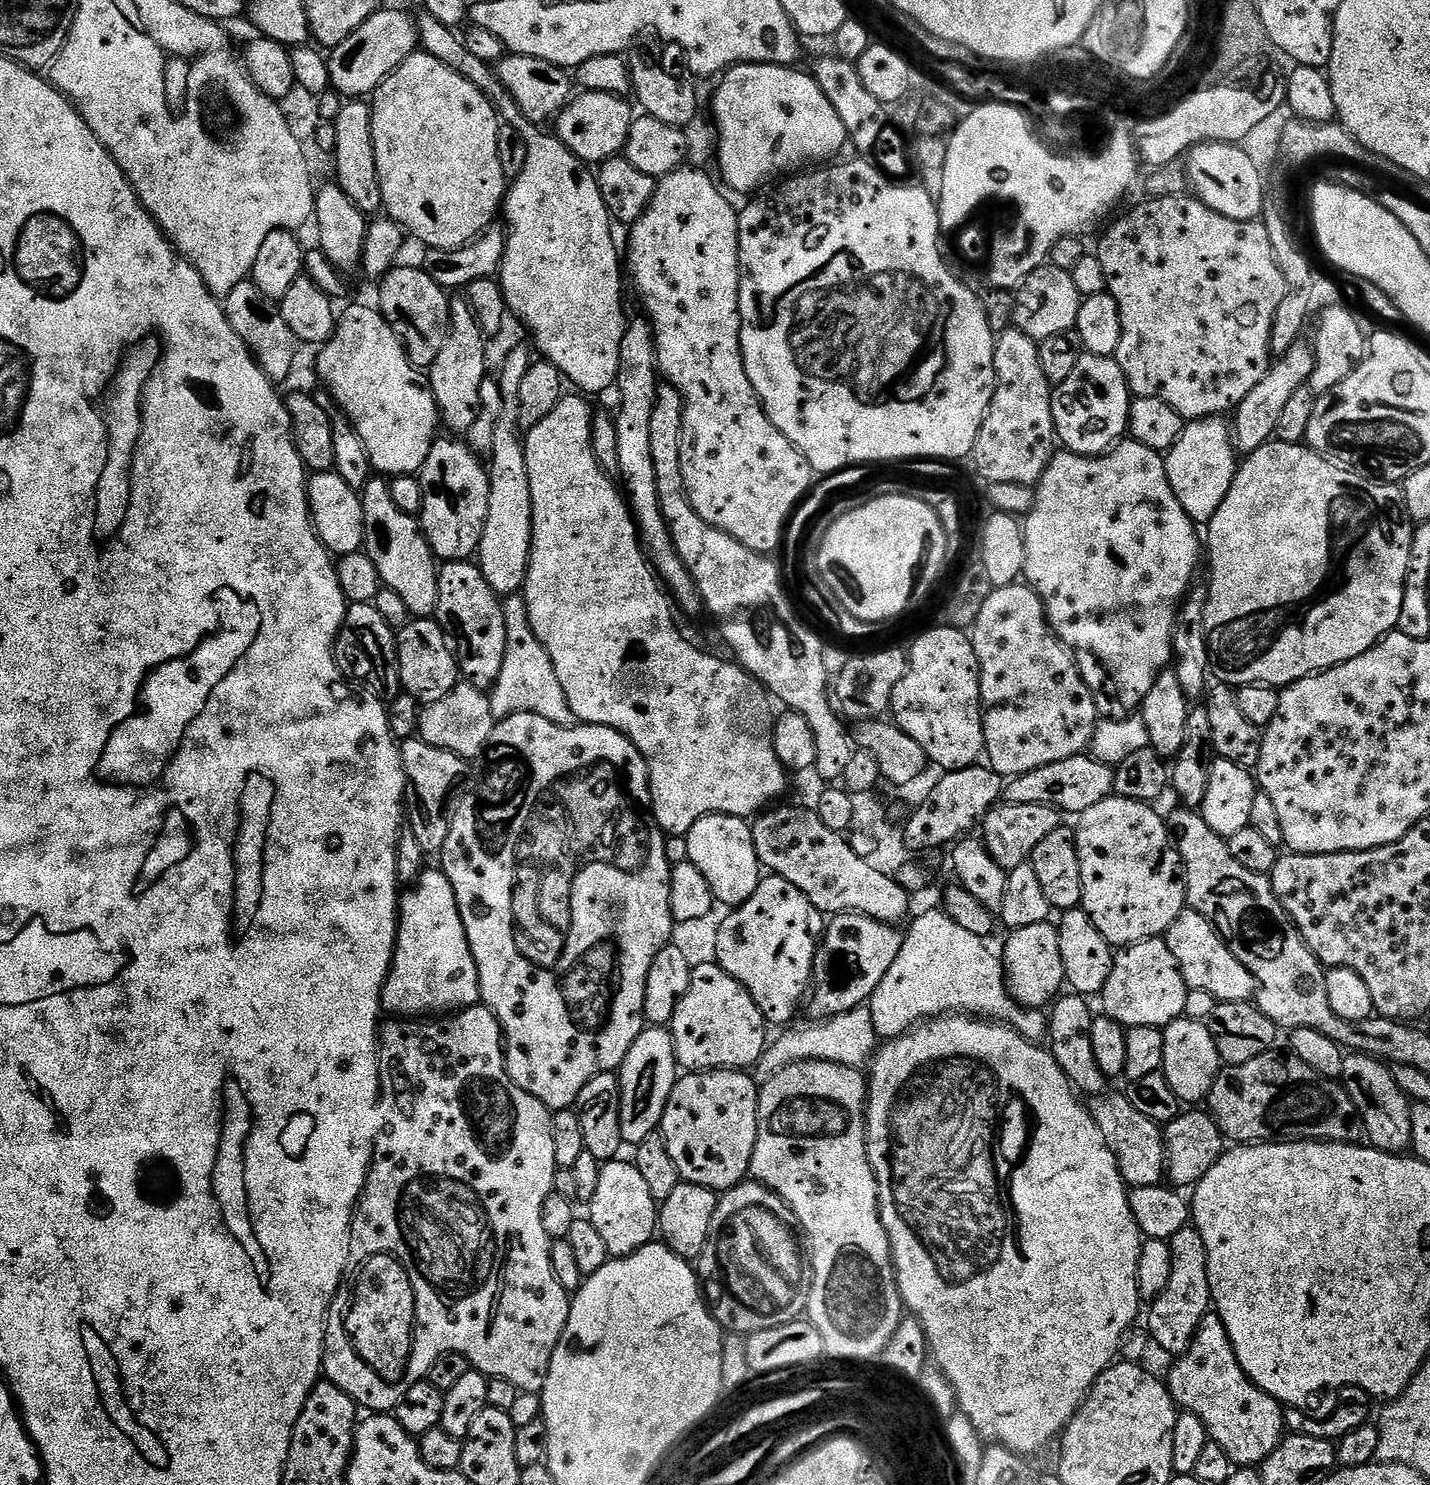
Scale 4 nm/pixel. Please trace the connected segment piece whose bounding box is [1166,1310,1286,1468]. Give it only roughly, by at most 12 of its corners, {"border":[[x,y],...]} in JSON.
{"border":[[1217,1312],[1166,1375],[1232,1465],[1256,1468],[1284,1408],[1238,1366]]}

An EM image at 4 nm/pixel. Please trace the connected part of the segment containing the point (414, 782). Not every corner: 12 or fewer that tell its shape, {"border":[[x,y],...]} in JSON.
{"border":[[401,740],[406,826],[425,854],[444,849],[469,791],[469,761]]}

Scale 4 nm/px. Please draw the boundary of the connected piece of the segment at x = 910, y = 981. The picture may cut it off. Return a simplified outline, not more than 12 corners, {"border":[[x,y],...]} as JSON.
{"border":[[939,907],[907,925],[866,1005],[894,1040],[945,1014],[1048,1016],[1008,991],[1004,961]]}

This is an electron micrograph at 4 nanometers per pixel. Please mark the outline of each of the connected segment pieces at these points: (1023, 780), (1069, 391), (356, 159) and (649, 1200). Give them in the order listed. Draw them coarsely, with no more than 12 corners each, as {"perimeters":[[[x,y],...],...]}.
{"perimeters":[[[1090,754],[1013,777],[1009,804],[1079,814],[1113,795],[1113,765]],[[1080,356],[1052,393],[1057,441],[1103,456],[1133,399],[1116,359]],[[343,101],[334,180],[366,214],[382,208],[372,110]],[[601,1163],[587,1219],[609,1257],[657,1239],[658,1202],[635,1163]]]}

